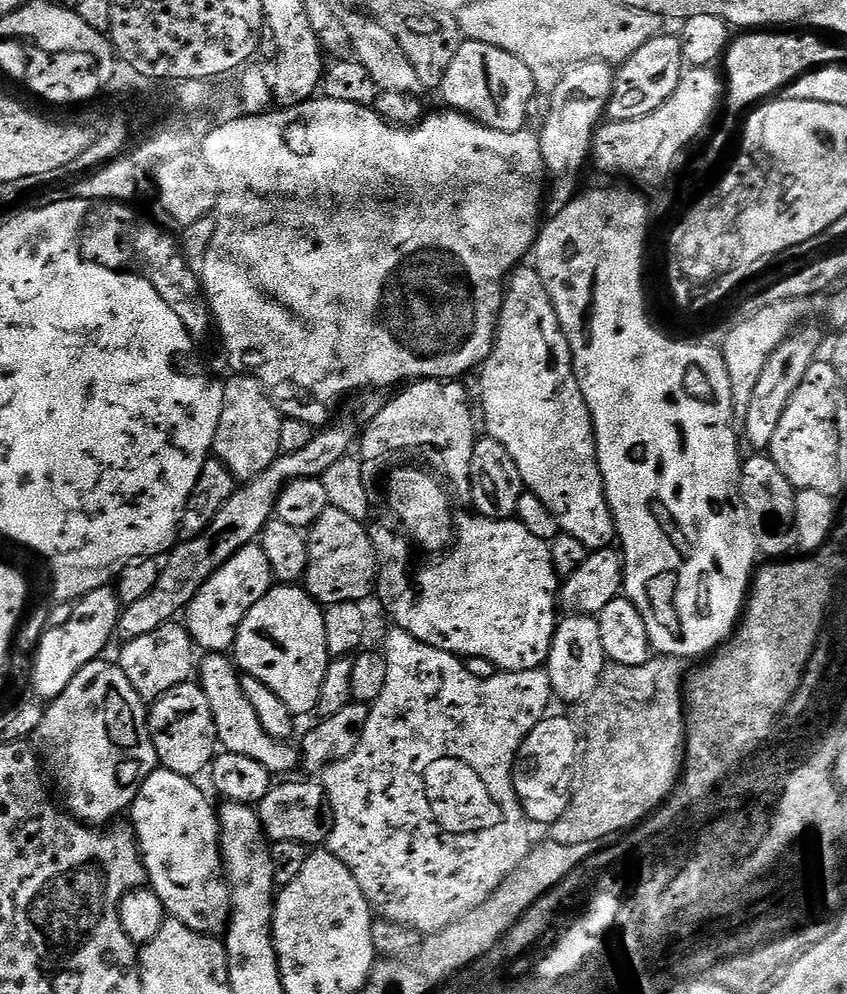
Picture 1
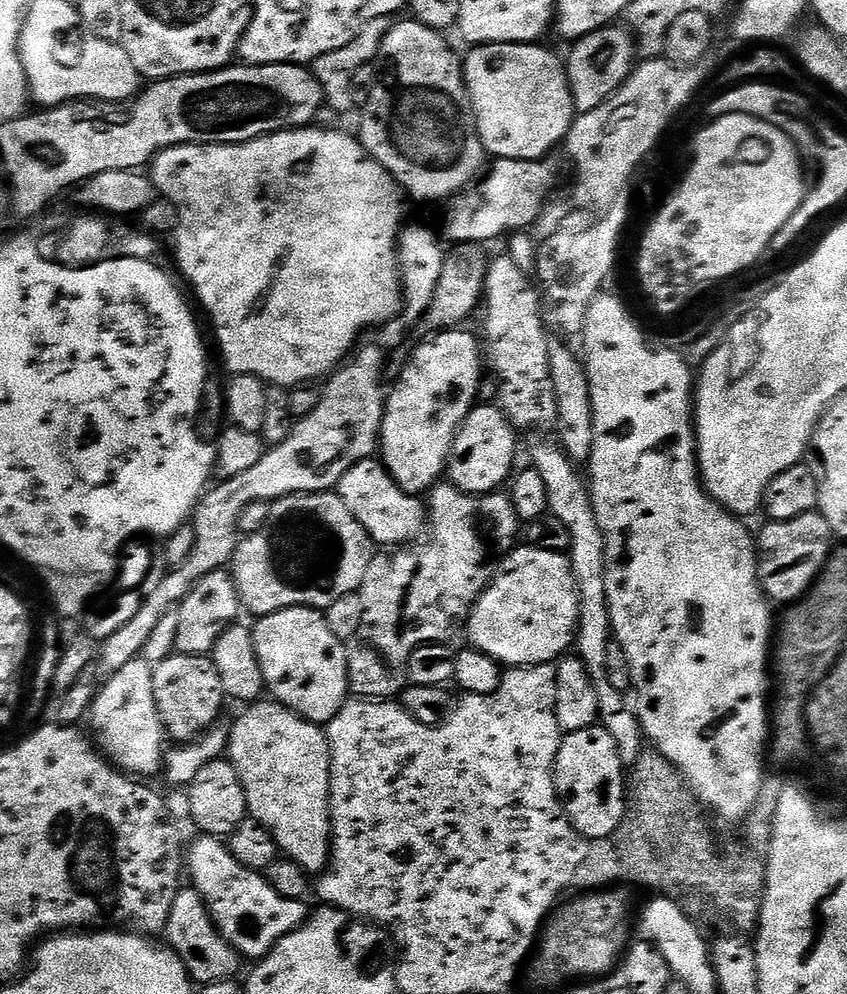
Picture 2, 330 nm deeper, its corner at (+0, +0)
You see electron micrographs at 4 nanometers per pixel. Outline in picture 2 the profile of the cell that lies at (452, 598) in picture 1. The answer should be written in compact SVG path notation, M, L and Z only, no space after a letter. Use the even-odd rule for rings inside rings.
M379 459L363 460L350 466L350 470L342 474L338 491L342 502L350 506L350 514L354 514L354 518L362 522L362 526L377 545L403 546L415 540L425 527L425 501L403 492Z

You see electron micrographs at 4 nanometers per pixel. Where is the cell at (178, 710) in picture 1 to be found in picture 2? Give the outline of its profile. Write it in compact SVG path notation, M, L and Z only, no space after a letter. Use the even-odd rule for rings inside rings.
M173 654L152 669L154 702L158 706L160 721L164 723L167 739L172 742L195 740L207 728L213 727L226 705L222 678L208 656L182 656Z

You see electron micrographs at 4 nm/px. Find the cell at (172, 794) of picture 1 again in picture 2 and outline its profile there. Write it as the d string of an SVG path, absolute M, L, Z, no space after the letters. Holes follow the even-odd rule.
M197 835L197 840L193 844L189 843L186 848L186 872L192 875L191 887L200 891L200 897L208 905L208 913L212 915L212 921L216 923L216 928L234 946L241 957L252 959L252 962L259 961L267 956L268 951L273 948L286 934L298 930L303 926L305 920L310 915L310 908L304 900L291 900L282 898L274 886L261 873L250 870L230 854L227 843L219 836Z

